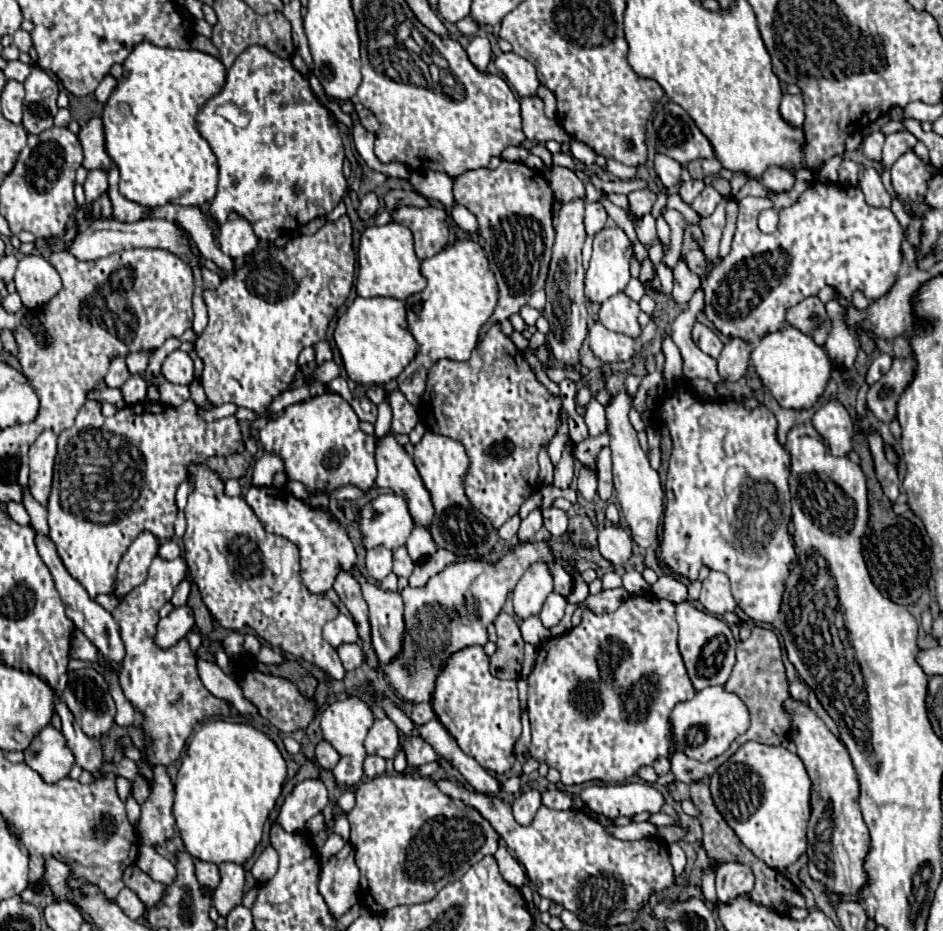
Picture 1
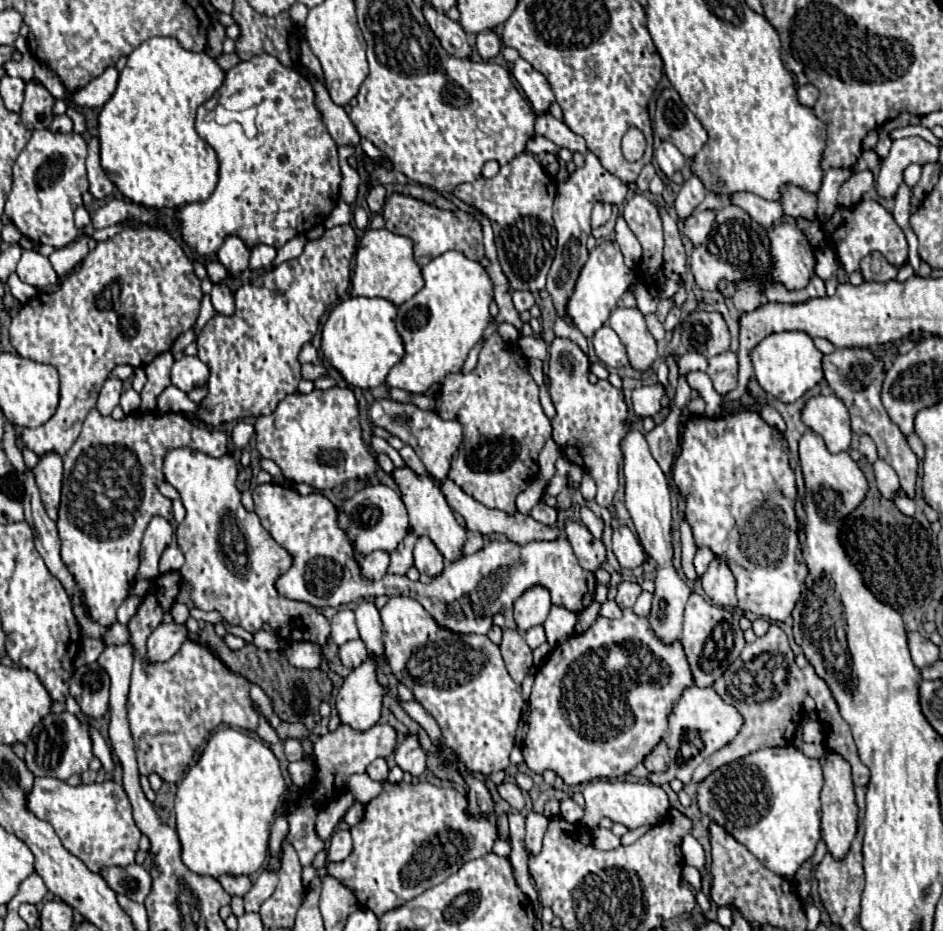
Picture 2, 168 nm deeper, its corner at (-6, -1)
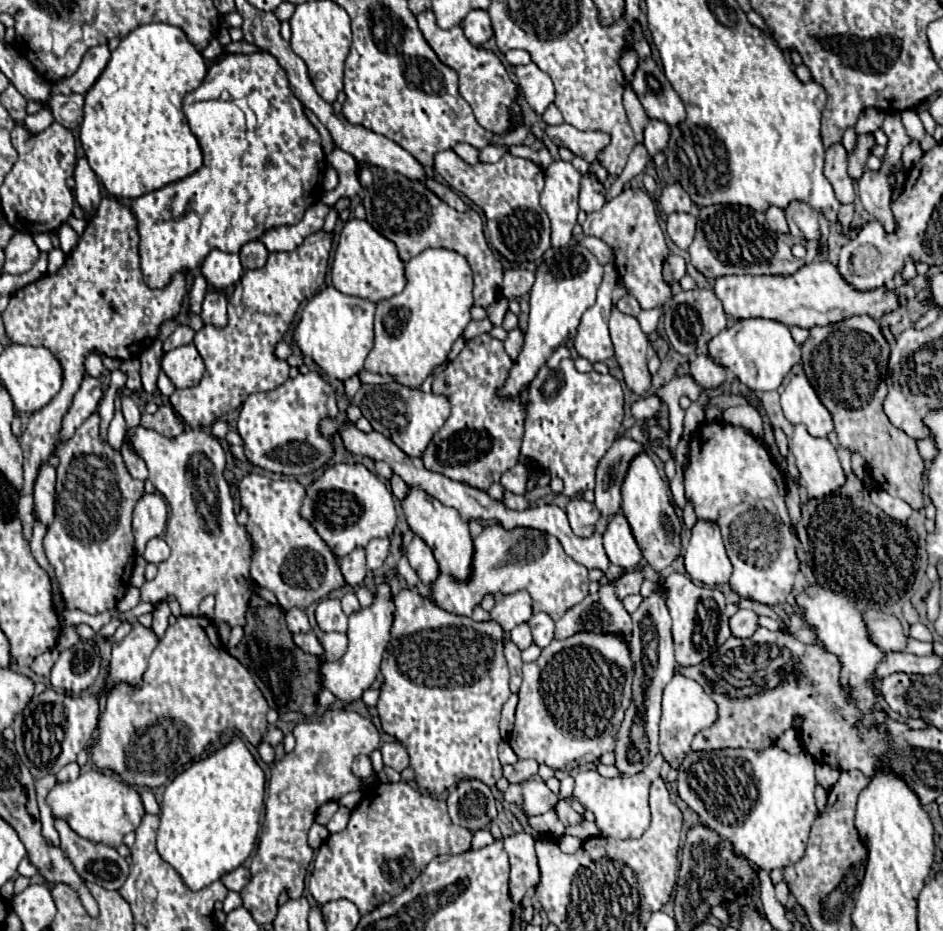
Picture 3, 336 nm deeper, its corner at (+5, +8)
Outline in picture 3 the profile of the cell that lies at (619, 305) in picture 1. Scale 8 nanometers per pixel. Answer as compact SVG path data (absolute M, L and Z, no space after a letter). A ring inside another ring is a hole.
M614 308L610 316L610 334L616 348L616 360L624 372L626 386L634 394L648 392L652 386L652 374L646 366L648 336L640 330L638 320Z

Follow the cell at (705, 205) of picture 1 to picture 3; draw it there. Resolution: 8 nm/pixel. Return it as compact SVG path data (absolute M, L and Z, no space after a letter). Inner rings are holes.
M670 214L666 220L668 236L682 250L688 250L688 246L692 244L694 230L696 230L696 218L690 214Z

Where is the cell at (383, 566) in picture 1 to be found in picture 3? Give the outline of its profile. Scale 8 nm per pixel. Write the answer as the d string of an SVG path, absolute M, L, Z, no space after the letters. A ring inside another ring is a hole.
M356 548L354 552L350 552L338 564L340 564L346 586L360 586L362 584L362 580L366 576L366 554L362 548Z

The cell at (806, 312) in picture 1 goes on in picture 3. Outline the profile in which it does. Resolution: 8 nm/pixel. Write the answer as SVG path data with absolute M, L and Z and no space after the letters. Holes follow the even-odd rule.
M720 204L700 210L696 238L688 252L692 266L712 280L724 274L794 274L800 266L817 260L817 242L808 240L806 246L806 258L798 260L792 256L790 246L770 230L764 214L748 206Z

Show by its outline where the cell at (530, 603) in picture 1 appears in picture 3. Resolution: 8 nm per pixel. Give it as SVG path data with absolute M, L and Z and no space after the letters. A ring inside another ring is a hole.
M528 592L506 594L494 604L490 616L502 626L504 632L510 632L514 626L528 622L532 616L532 598Z

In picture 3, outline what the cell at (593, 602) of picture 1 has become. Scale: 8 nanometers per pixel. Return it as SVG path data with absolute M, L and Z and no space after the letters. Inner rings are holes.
M640 570L626 572L618 582L614 582L618 598L626 598L628 594L638 594L642 582L644 582L644 574Z

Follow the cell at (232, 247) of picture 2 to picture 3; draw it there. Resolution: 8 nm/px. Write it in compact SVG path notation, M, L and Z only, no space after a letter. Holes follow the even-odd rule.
M212 250L200 270L208 286L212 286L214 290L226 290L228 286L236 284L244 274L238 254L228 254L222 250Z

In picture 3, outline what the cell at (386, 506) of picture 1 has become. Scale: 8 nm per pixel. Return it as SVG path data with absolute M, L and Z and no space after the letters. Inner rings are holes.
M340 462L328 466L320 478L306 486L300 512L336 558L350 554L354 548L364 548L372 538L388 538L396 524L392 492L362 464Z

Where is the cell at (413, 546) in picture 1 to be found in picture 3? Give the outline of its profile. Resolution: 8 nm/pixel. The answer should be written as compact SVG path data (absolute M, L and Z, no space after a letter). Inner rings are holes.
M414 536L414 540L406 550L406 556L410 560L410 566L424 584L430 586L438 578L438 562L434 560L432 550L426 546L426 542L420 536Z

